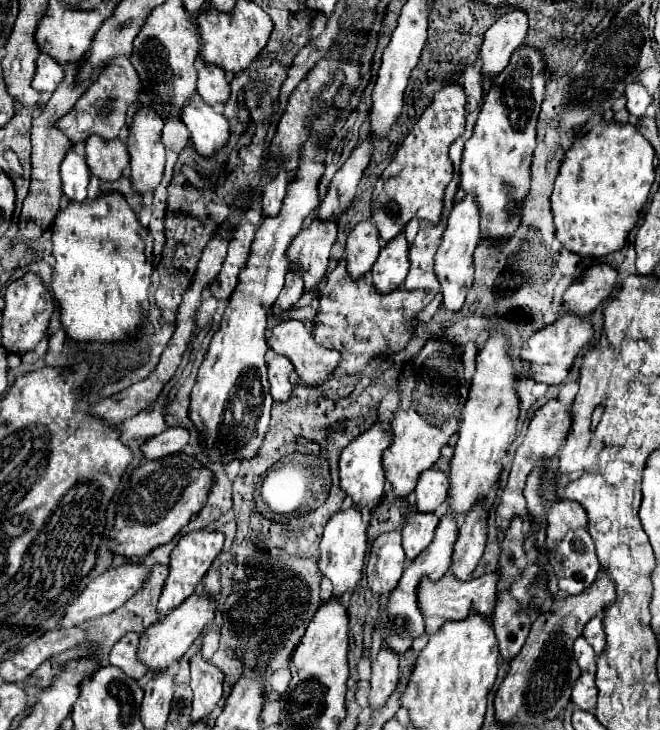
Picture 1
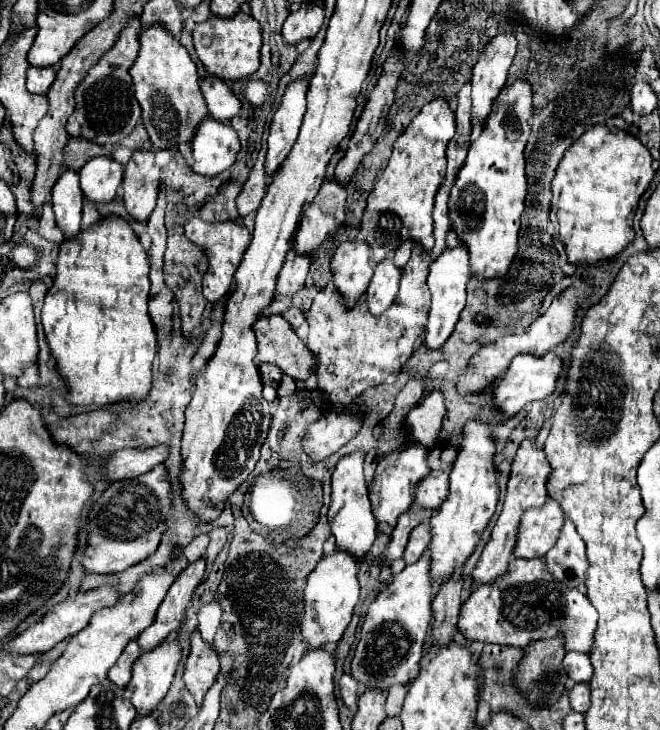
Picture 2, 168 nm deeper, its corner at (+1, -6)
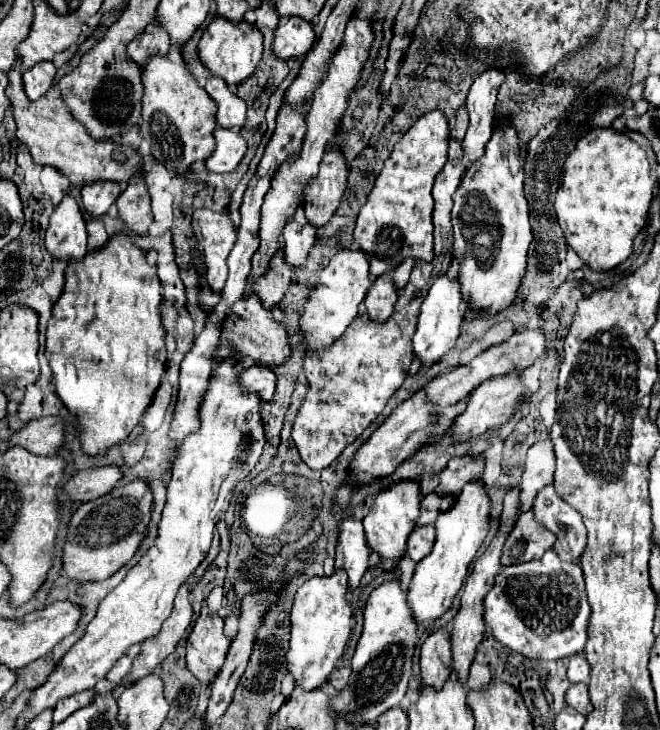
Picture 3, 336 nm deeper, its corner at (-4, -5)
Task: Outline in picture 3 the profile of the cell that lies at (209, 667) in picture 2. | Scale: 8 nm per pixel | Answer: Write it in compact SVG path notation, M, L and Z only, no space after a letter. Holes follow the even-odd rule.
M202 605L202 613L186 641L186 663L202 685L208 685L220 671L230 639L224 635L224 619Z

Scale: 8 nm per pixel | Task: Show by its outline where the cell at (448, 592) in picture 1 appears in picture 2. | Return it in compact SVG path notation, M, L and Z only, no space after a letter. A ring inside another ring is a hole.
M515 558L511 560L507 572L499 576L491 584L479 584L471 592L471 596L461 604L461 614L457 628L459 632L469 640L479 640L479 642L493 642L493 644L507 644L507 646L519 646L525 648L531 640L541 640L541 638L553 638L557 634L565 636L565 648L567 650L577 650L577 652L591 652L593 646L593 634L597 626L597 612L589 598L577 590L577 588L567 588L565 584L559 584L545 566L543 558L533 558L533 560L523 560Z

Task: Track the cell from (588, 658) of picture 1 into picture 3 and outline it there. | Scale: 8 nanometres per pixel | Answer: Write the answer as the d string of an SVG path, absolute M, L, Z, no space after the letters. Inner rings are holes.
M570 657L568 663L568 679L570 683L586 683L590 679L590 665L584 657Z

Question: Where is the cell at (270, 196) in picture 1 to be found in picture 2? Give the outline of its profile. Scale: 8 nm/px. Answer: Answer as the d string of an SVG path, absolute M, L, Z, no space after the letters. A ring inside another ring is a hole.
M295 80L287 86L281 106L273 116L271 122L271 134L269 134L269 146L265 156L265 176L271 180L279 166L283 164L285 156L291 152L291 146L297 140L301 120L305 114L305 92L309 82L307 80Z

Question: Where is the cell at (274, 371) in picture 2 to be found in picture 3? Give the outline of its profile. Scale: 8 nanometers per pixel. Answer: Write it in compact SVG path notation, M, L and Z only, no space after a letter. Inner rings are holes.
M248 367L238 377L242 391L256 393L262 401L270 401L276 389L276 375L268 367Z

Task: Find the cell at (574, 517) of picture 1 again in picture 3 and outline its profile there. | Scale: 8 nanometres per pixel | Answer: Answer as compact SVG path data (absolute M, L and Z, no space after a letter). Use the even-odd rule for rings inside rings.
M526 511L520 515L504 543L500 565L508 567L510 563L526 563L532 559L540 559L544 551L554 545L554 539L556 537L548 529L540 527L532 519L532 511Z

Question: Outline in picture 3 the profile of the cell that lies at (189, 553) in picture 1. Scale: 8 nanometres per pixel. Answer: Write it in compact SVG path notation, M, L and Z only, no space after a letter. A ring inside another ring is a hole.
M184 585L178 591L178 595L174 599L174 609L172 609L170 617L164 621L158 635L152 639L146 639L142 643L140 655L134 659L132 671L124 677L124 687L154 673L160 667L160 663L166 659L166 655L174 651L176 643L182 639L182 635L186 633L186 627L192 621L192 605L188 601L188 595L190 595L190 591Z

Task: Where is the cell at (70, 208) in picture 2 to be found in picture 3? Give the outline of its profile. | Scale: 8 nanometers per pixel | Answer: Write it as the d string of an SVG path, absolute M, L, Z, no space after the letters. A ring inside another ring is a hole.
M64 195L62 203L54 209L52 217L50 217L50 225L46 229L46 249L48 253L54 257L54 259L78 259L78 261L70 261L68 263L68 269L66 269L66 285L64 285L64 291L60 295L60 299L56 301L56 305L52 307L52 319L48 321L48 331L46 331L46 349L44 349L44 355L50 363L50 369L52 369L52 381L54 381L54 389L56 389L56 395L60 397L60 401L64 403L64 407L76 417L76 423L78 423L78 439L80 439L80 445L82 445L82 451L86 455L106 455L106 451L114 445L120 445L124 443L130 433L138 427L140 423L140 417L144 413L144 409L150 405L154 393L156 393L156 351L160 351L160 347L164 347L164 325L162 325L162 317L160 317L160 303L162 303L162 287L160 287L160 281L158 281L158 275L156 275L156 267L148 265L146 263L146 255L142 249L138 249L128 235L124 233L116 233L110 237L106 243L106 247L102 247L100 251L94 251L94 253L88 253L86 251L86 223L84 223L84 217L82 217L82 211L76 203L74 197L70 195Z

